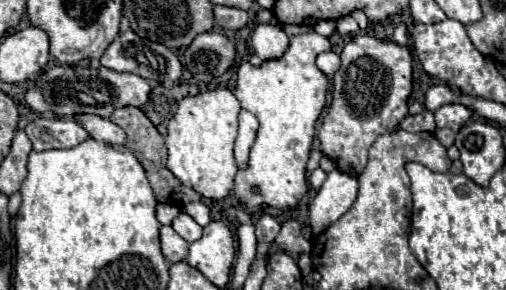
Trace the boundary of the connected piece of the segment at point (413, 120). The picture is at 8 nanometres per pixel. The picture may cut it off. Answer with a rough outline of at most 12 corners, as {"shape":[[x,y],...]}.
{"shape":[[431,111],[409,115],[401,121],[405,131],[435,131]]}

